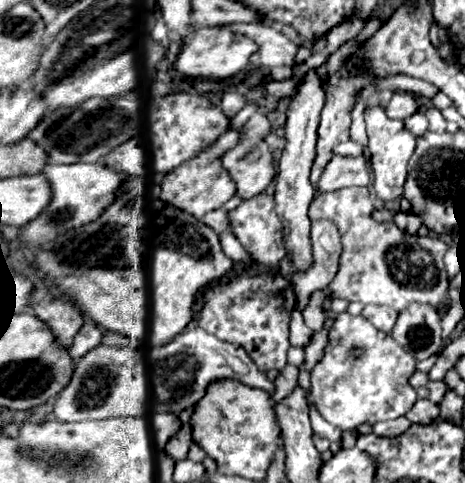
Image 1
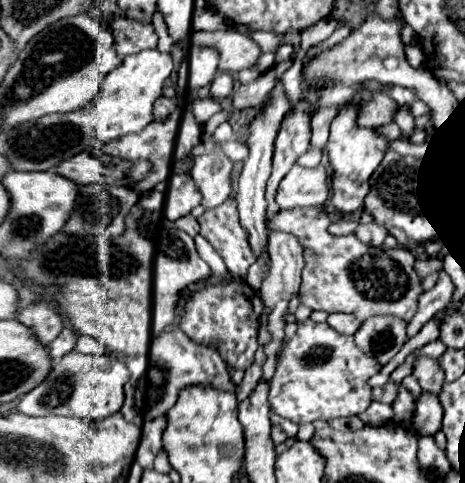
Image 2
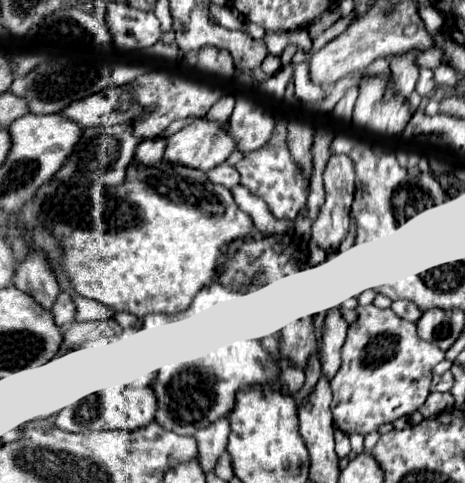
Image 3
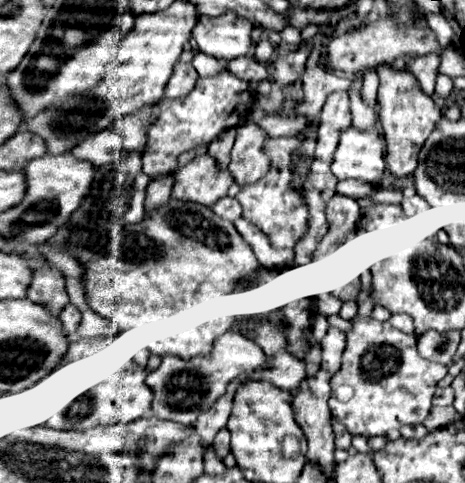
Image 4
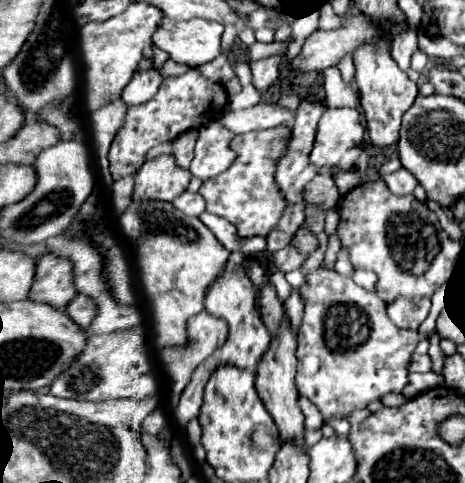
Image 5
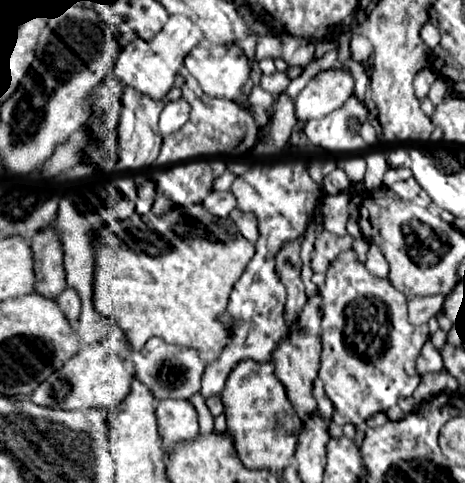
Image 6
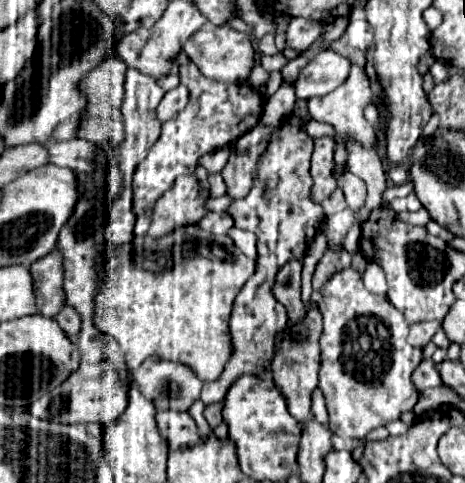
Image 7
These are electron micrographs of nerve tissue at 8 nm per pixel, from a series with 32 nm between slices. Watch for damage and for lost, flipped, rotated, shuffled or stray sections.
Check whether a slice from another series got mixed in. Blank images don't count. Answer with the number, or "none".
none

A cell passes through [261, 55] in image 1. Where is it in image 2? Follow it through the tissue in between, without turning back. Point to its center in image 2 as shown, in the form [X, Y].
[239, 54]

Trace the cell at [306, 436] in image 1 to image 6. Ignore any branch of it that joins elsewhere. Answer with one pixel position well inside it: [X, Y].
[297, 361]

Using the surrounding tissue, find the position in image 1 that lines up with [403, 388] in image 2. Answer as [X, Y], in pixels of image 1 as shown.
[446, 384]

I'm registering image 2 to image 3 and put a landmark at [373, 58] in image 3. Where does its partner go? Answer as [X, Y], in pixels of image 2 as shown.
[356, 80]

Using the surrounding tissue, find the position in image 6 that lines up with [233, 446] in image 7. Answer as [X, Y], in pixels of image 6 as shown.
[233, 434]

